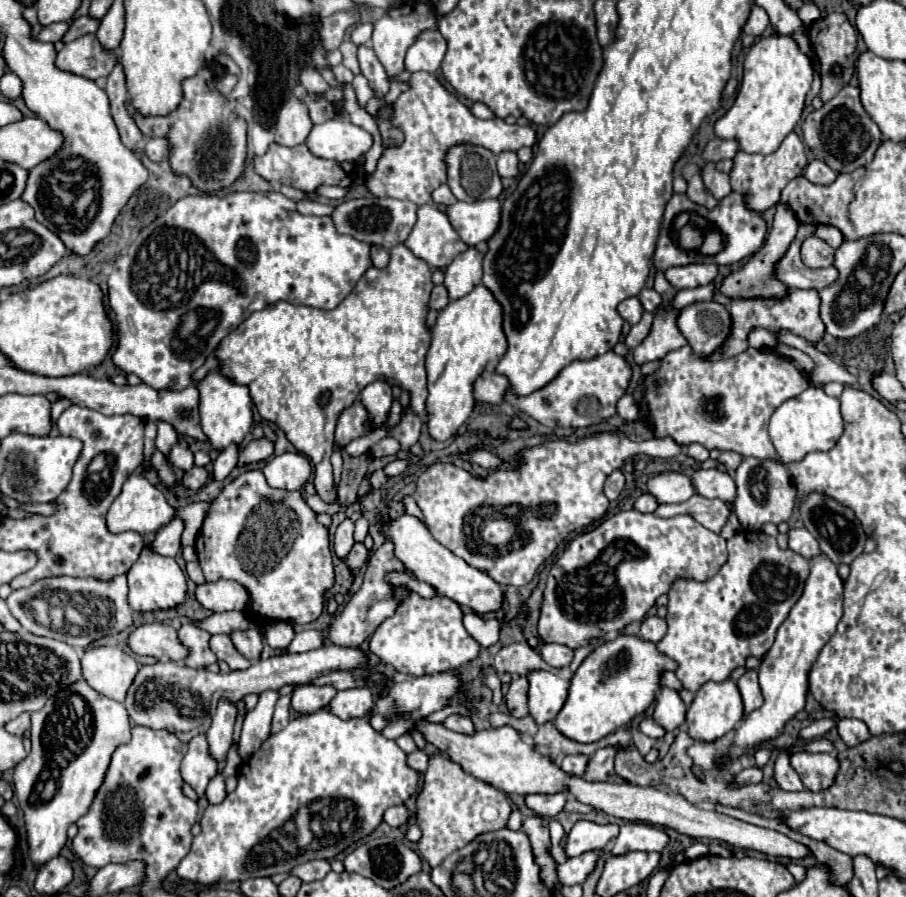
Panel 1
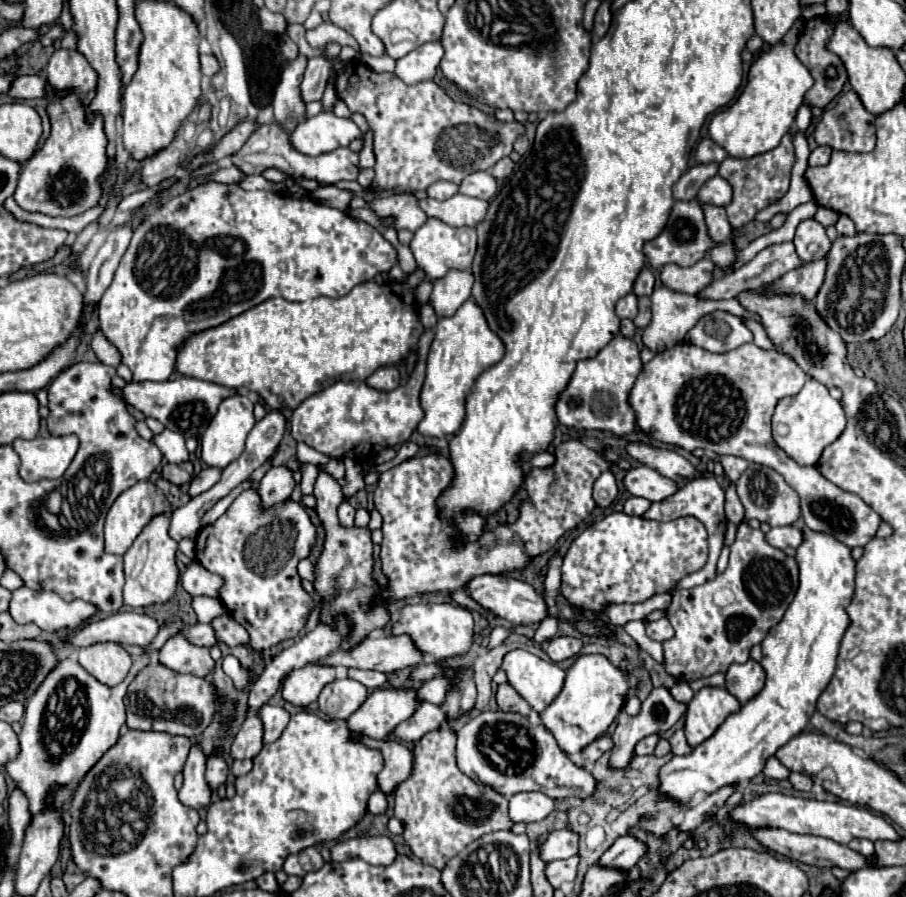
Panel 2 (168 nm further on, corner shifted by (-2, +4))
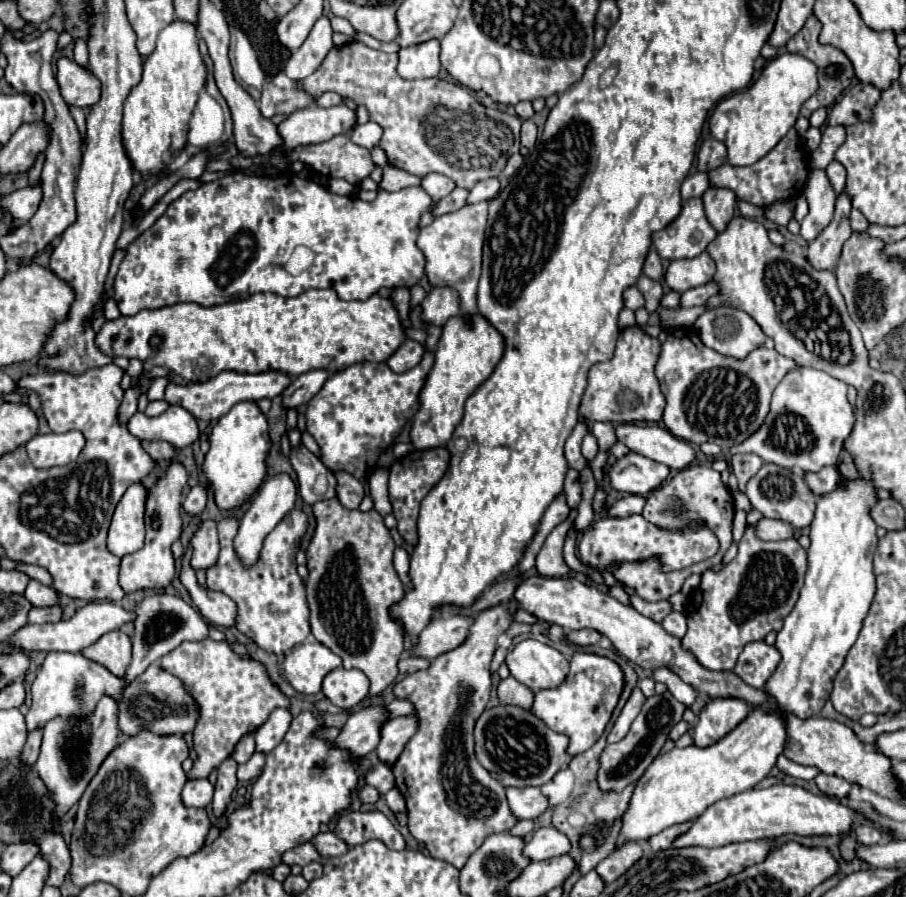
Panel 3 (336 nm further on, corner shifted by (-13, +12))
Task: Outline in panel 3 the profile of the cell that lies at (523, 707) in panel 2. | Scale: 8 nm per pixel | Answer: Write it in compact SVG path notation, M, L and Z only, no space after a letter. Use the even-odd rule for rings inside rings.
M513 676L501 680L501 684L497 686L497 696L501 704L519 706L523 710L529 710L533 704L533 692L521 682L517 682Z

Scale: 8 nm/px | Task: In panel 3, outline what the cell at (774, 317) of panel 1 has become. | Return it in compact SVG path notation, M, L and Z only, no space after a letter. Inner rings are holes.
M841 192L835 202L835 216L831 224L809 244L809 262L817 270L833 270L841 252L843 242L853 232L849 226L851 212L851 196Z

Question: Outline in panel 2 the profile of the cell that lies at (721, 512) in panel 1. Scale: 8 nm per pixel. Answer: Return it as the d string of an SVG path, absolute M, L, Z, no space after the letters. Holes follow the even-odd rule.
M696 478L696 480L690 480L686 482L678 494L662 500L662 502L652 502L650 510L644 514L644 518L650 518L650 520L660 520L660 522L668 522L668 520L674 520L674 518L680 518L680 516L696 516L708 530L708 542L710 542L710 552L708 552L708 562L702 570L694 572L694 574L688 574L686 578L682 578L678 582L676 588L692 588L692 586L698 586L698 584L704 584L712 578L716 578L716 562L718 562L718 556L720 556L720 550L722 550L722 544L724 544L724 532L726 532L726 516L724 516L724 488L714 480L714 478Z

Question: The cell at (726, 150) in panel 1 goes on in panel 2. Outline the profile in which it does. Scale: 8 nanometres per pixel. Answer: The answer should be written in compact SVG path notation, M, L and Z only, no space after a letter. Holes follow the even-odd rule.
M704 138L698 148L696 148L696 162L706 164L706 162L722 162L728 156L728 152L712 142L712 138Z

